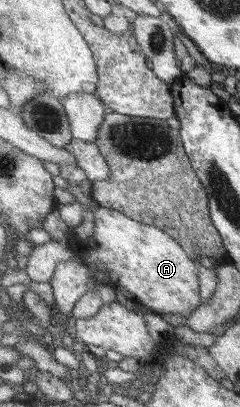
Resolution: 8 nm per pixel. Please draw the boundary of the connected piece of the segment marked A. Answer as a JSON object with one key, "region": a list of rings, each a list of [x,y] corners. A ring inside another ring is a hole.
{"region":[[[98,206],[94,215],[95,235],[89,240],[75,238],[75,242],[70,242],[75,256],[67,262],[60,262],[49,282],[53,290],[54,308],[67,322],[74,321],[72,313],[77,302],[89,291],[97,291],[97,283],[125,289],[139,304],[155,313],[189,318],[202,306],[199,266],[172,235],[109,208]],[[100,263],[106,266],[104,271],[98,269]]]}

